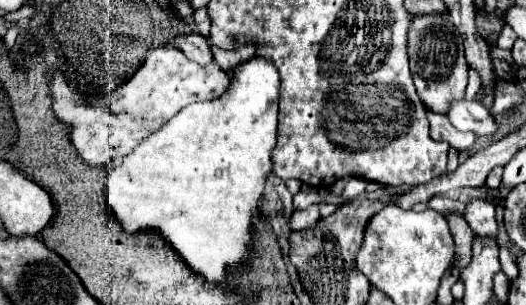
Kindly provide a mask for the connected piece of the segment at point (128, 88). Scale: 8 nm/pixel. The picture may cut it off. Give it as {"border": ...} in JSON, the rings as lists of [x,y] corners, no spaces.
{"border":[[[162,45],[162,47],[150,49],[140,69],[110,95],[88,95],[76,83],[68,81],[66,75],[60,71],[54,71],[50,75],[48,87],[50,87],[50,97],[52,97],[52,111],[56,119],[68,127],[68,137],[78,157],[90,167],[106,167],[106,165],[118,165],[118,161],[122,161],[122,157],[128,155],[142,139],[146,139],[150,133],[160,129],[170,117],[174,117],[186,105],[196,103],[196,101],[210,101],[214,97],[224,97],[226,89],[230,87],[230,77],[218,65],[202,67],[190,61],[176,47]]]}

